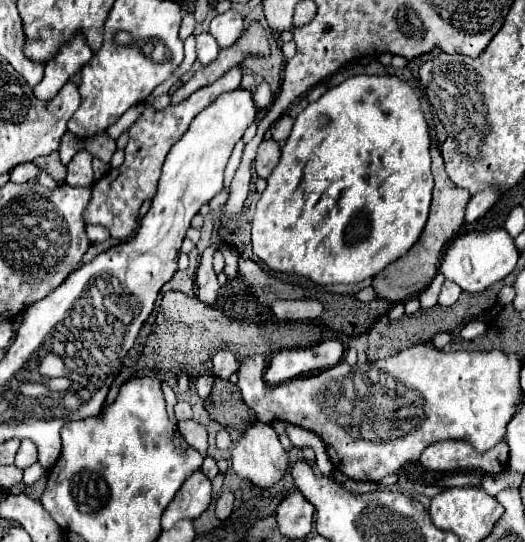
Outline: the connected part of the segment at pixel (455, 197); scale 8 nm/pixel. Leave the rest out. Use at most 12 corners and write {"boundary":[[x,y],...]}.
{"boundary":[[433,147],[427,227],[399,261],[373,277],[377,299],[421,293],[461,231],[469,193]]}

